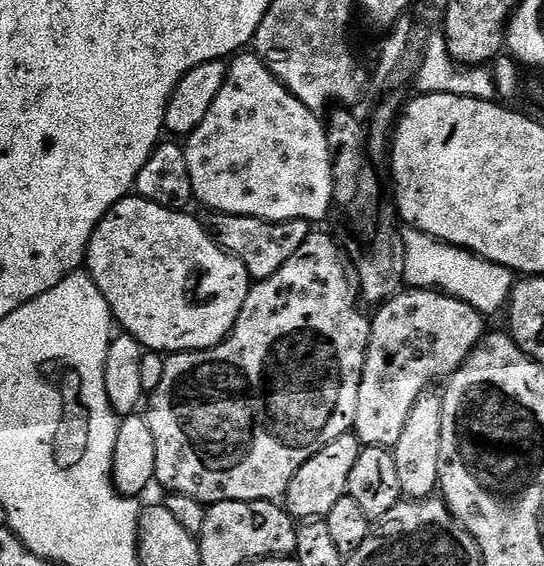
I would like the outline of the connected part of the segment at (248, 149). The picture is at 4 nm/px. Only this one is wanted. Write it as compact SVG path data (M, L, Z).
M241 52L228 62L226 84L214 96L210 112L202 124L187 135L183 143L186 168L190 168L190 184L197 203L209 206L217 214L254 216L271 222L306 220L316 224L334 206L332 196L332 163L328 147L328 131L321 115L306 108L276 78L274 72L255 52Z

